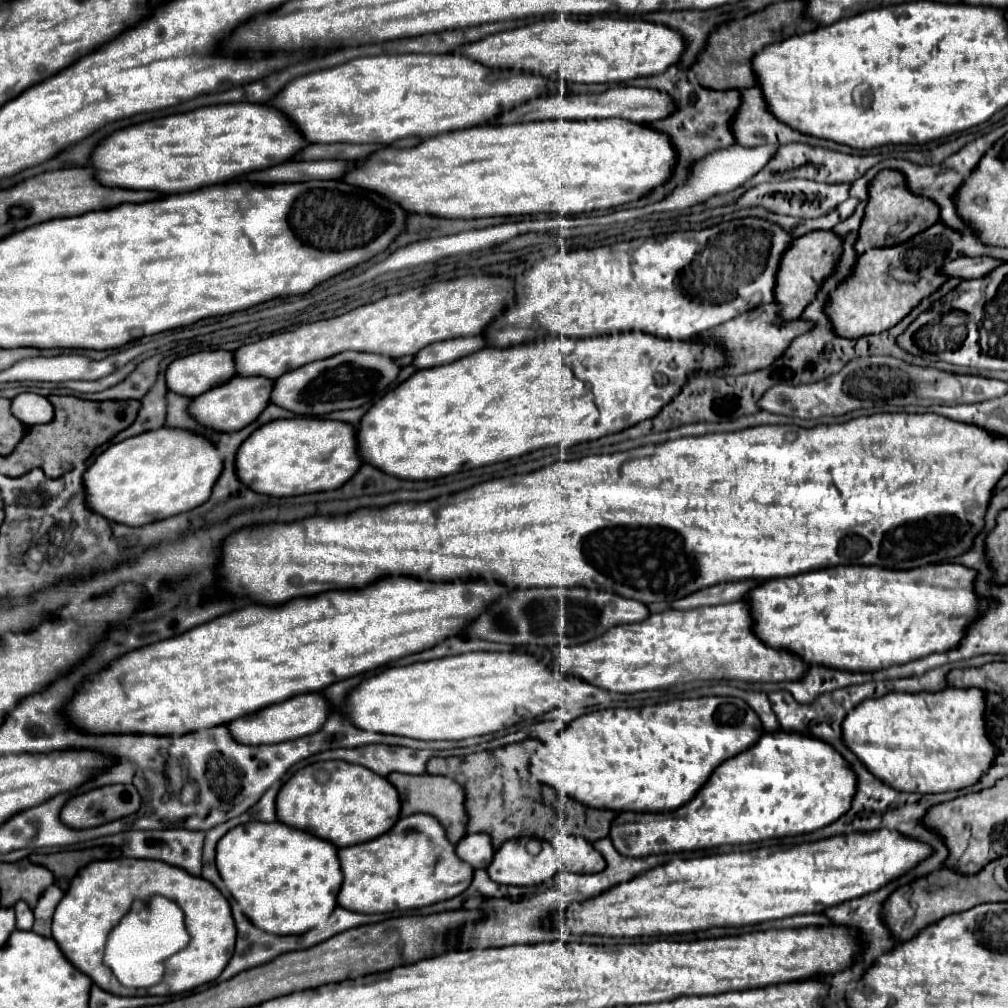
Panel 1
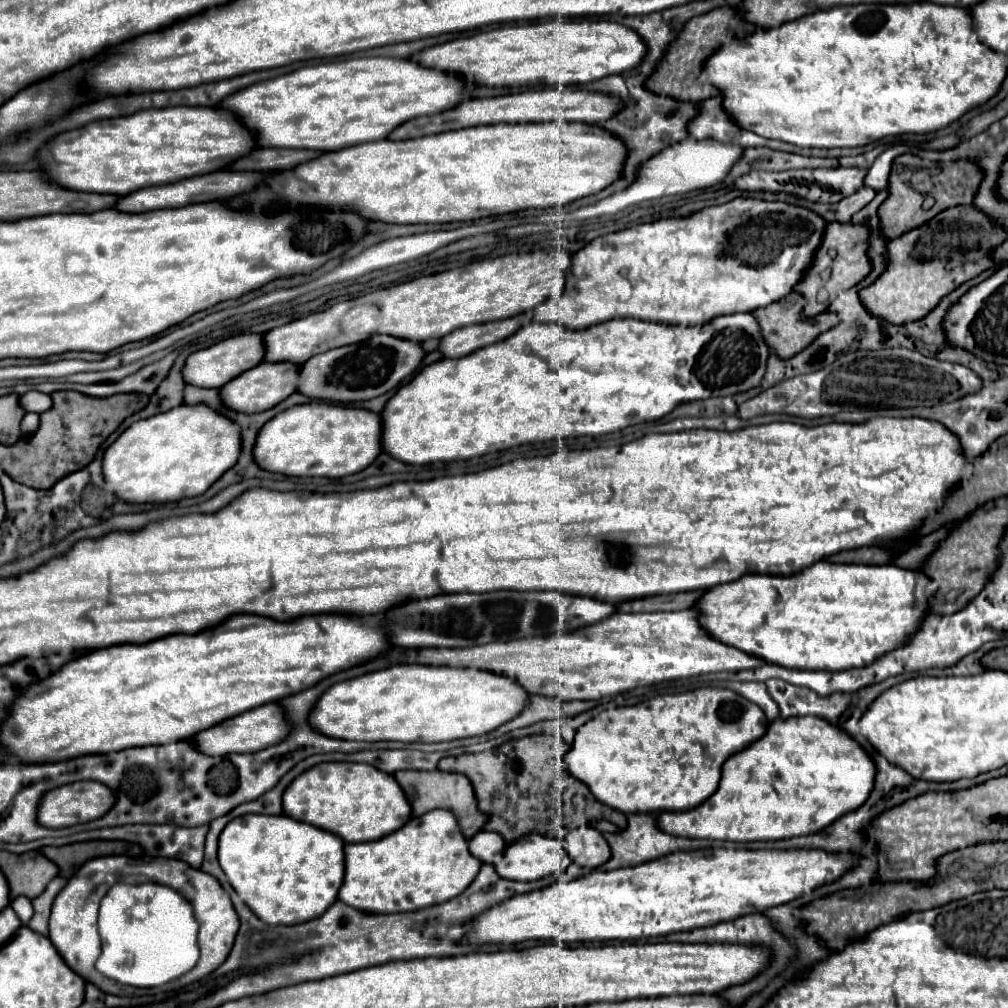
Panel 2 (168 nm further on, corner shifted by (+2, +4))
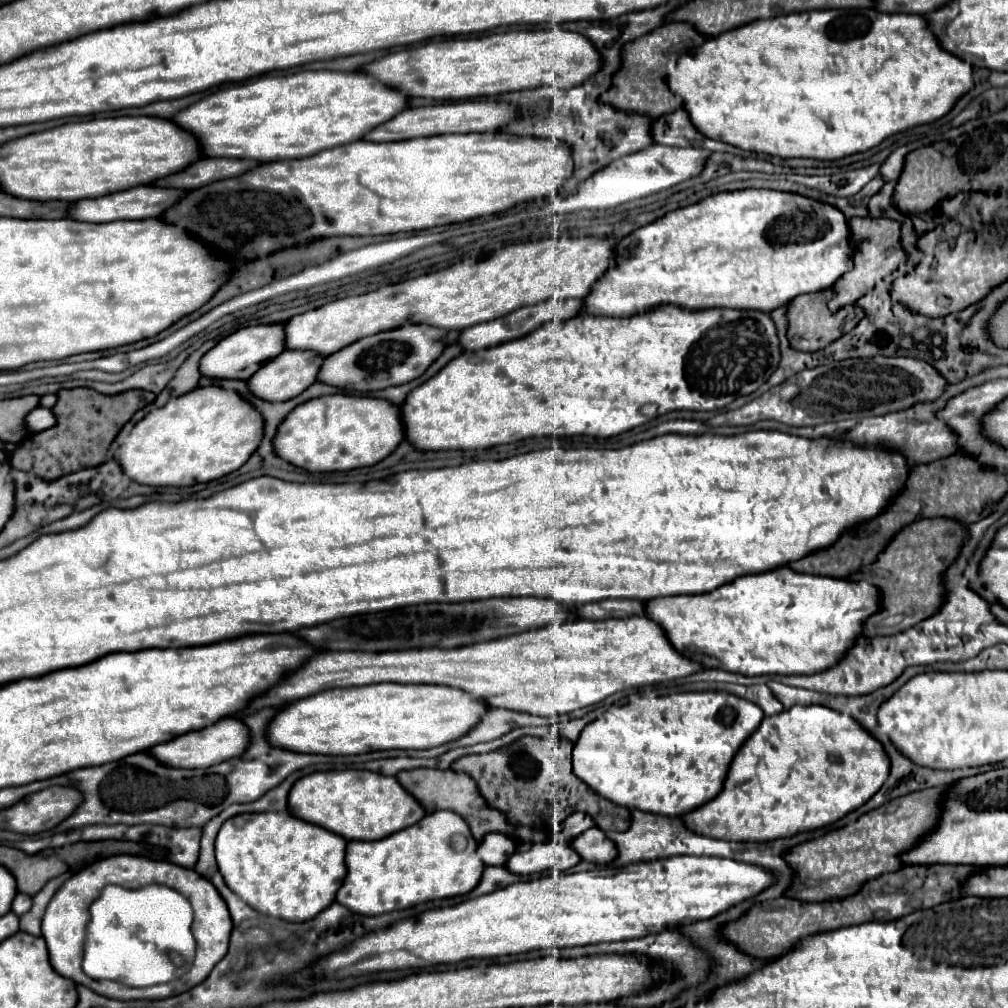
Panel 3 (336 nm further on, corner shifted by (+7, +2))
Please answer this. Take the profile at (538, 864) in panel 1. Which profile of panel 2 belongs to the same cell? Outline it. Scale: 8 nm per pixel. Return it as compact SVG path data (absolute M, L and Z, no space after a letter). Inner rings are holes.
M527 835L509 845L495 863L501 877L513 881L535 881L553 873L561 873L571 865L561 841L543 835Z

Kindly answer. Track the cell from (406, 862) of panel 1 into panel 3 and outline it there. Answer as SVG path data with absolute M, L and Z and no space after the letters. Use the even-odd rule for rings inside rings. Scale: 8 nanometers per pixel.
M434 811L420 823L380 841L356 841L346 847L348 875L336 893L336 901L360 915L382 915L408 909L426 901L466 895L476 887L484 863L476 855L476 841L466 821L454 811ZM462 833L468 839L464 851L454 851L450 837Z

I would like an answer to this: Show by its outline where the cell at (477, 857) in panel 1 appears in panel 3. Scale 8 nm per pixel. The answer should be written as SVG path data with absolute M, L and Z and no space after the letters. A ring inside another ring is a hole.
M488 833L476 853L478 857L484 861L484 865L504 865L508 861L508 855L512 855L512 851L516 849L516 841L510 839L504 833Z

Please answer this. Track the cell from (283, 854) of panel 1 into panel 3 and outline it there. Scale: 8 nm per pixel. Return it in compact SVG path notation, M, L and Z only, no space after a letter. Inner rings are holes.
M288 811L242 813L222 825L216 837L216 861L226 885L260 915L300 923L334 901L346 875L344 847L340 835L304 823Z

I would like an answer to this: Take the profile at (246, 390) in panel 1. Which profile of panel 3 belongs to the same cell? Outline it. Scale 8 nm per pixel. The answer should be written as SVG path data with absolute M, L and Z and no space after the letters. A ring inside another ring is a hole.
M282 351L248 379L248 389L270 403L288 401L316 381L320 359L324 357L312 355L312 351Z

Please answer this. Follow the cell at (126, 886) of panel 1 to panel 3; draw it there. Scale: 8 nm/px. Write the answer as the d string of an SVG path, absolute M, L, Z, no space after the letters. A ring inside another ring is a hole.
M114 855L114 857L98 859L98 861L90 863L88 867L84 867L82 871L78 871L54 893L52 901L46 907L44 919L42 919L42 937L46 939L52 967L56 967L56 971L60 971L60 975L66 975L72 981L86 985L88 989L92 989L100 995L120 999L120 1001L162 999L162 997L178 995L178 993L184 993L184 991L196 987L210 975L214 965L226 955L230 931L232 931L232 919L228 913L228 907L226 907L224 899L220 897L220 893L216 891L216 887L208 879L198 875L194 869L184 869L184 867L176 867L174 863L168 863L168 861L152 861L152 859L138 857L138 855ZM110 883L122 885L128 889L138 889L138 887L144 887L150 883L160 883L160 885L168 885L168 887L180 891L192 903L192 909L194 909L192 933L196 939L196 957L194 957L192 969L188 969L186 975L182 975L180 979L176 979L172 983L156 985L156 987L148 987L148 989L120 987L118 983L96 981L96 979L88 979L88 975L84 975L80 963L84 957L82 953L84 953L84 943L86 943L86 927L90 921L88 909L90 909L92 901L100 895L100 891Z

